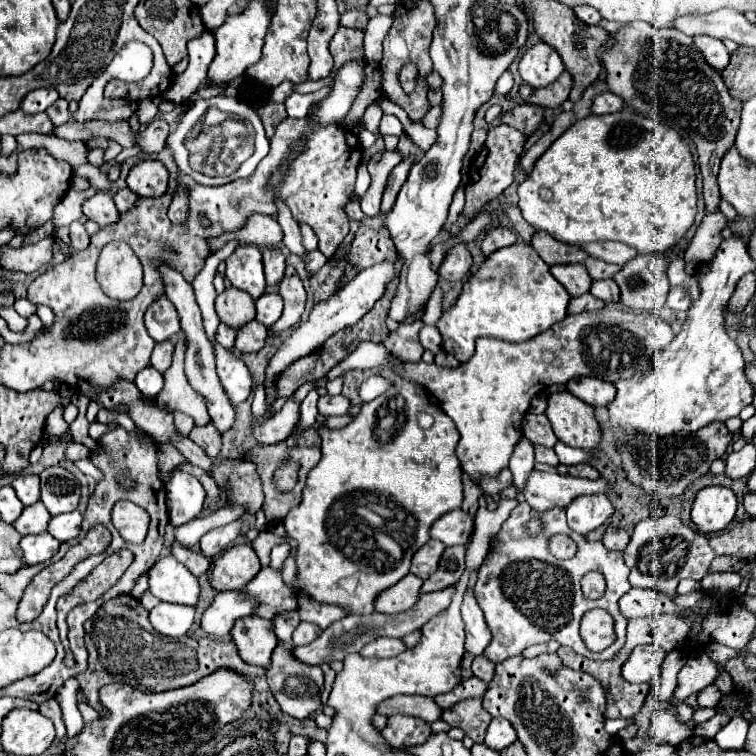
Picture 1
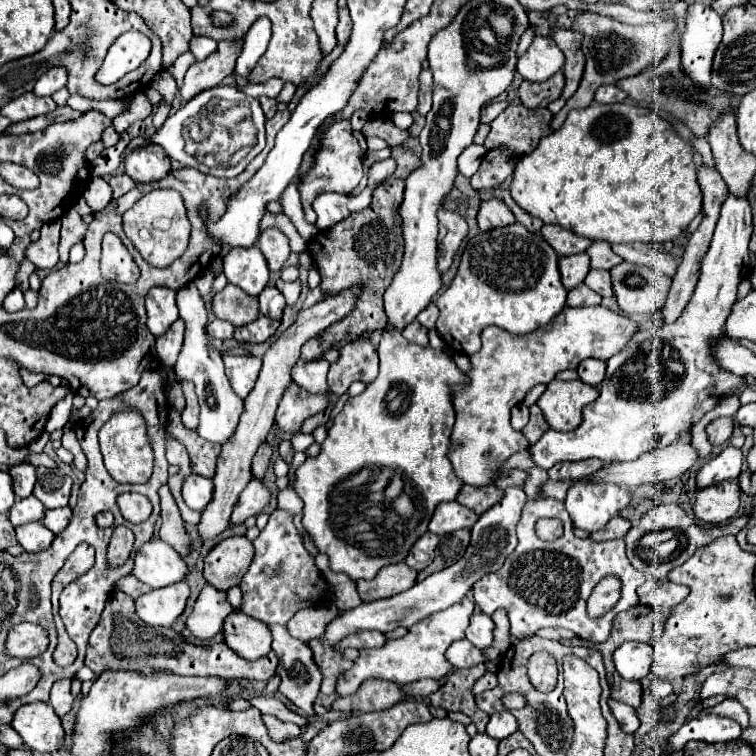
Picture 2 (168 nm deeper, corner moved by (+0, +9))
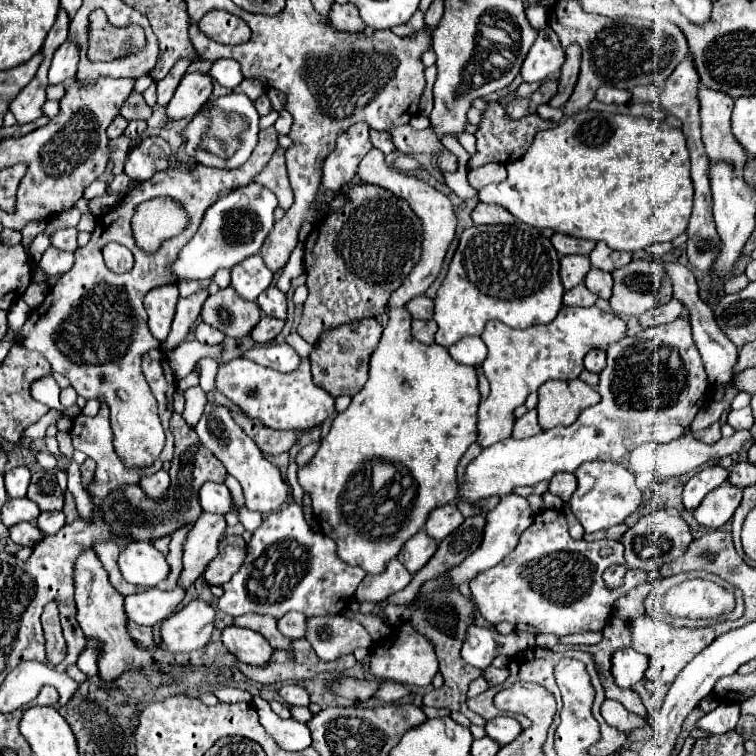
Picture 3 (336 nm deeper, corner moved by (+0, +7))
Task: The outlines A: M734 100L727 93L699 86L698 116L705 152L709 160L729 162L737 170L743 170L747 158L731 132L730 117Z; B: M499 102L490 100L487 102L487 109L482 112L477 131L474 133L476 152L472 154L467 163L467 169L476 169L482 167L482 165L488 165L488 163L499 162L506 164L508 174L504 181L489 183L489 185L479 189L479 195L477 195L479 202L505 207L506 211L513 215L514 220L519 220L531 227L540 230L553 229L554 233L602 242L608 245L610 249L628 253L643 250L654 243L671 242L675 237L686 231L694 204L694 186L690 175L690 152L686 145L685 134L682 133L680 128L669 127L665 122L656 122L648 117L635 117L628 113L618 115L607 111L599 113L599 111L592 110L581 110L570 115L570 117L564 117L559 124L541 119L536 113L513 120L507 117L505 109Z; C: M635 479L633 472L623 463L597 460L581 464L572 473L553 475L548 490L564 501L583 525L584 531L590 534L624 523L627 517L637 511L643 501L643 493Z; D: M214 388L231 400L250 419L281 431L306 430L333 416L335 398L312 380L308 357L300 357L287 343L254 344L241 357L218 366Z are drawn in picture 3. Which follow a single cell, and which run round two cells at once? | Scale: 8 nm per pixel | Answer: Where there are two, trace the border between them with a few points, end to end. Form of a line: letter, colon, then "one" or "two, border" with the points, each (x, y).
A: one
B: two, border (558, 124), (540, 130), (524, 153), (516, 160), (506, 164)
C: two, border (573, 472), (572, 475), (576, 479), (576, 488), (565, 504)
D: two, border (241, 357), (283, 372), (293, 370), (297, 366), (300, 357)

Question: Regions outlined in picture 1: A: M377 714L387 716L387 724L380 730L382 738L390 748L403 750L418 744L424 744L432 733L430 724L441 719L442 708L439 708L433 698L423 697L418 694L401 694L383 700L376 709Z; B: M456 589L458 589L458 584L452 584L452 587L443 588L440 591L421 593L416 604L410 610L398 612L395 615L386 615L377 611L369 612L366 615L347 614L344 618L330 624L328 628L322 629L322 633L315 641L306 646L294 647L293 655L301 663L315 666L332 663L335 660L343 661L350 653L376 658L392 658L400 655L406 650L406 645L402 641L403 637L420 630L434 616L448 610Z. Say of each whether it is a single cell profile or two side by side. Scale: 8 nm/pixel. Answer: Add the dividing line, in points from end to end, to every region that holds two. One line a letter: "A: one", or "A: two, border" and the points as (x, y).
A: two, border (387, 716), (394, 713), (412, 715), (420, 717), (429, 725)
B: two, border (401, 639), (399, 637), (379, 636), (369, 641), (357, 652)

